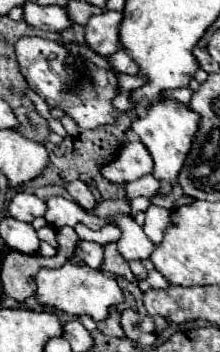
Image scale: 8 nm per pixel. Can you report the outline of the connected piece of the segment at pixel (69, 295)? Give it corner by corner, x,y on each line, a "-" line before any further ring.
66,262
62,268
56,268
56,270
42,268
36,276
36,284
38,284
36,298
42,308
62,310
70,316
90,316
94,322
106,320
110,314
110,308
124,302
124,292
106,270
74,266
72,262

